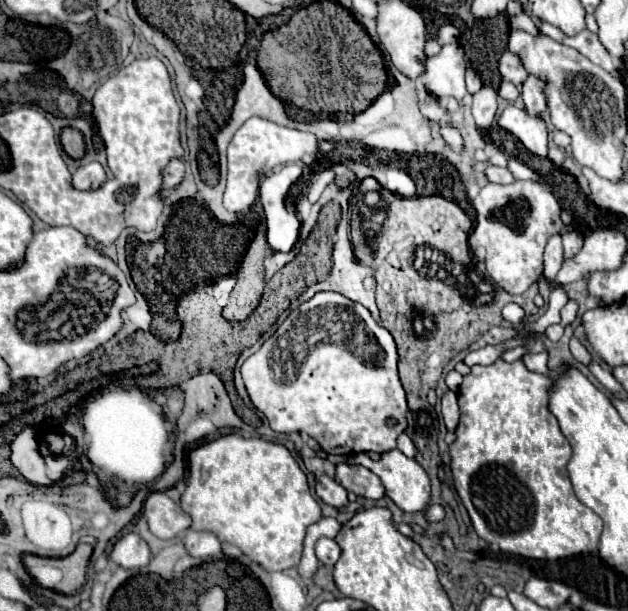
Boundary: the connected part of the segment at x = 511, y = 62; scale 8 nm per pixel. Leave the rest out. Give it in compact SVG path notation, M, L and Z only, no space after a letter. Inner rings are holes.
M504 52L500 58L500 74L504 80L516 86L524 84L524 80L528 78L528 72L524 72L524 66L520 64L520 60L516 60L516 56L512 56L510 52Z

